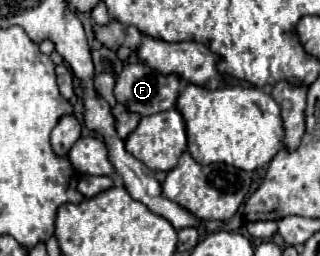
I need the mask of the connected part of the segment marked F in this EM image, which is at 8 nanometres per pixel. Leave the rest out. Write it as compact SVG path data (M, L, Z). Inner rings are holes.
M142 62L126 64L116 76L114 96L130 112L152 116L176 108L180 94L180 78L158 74Z

